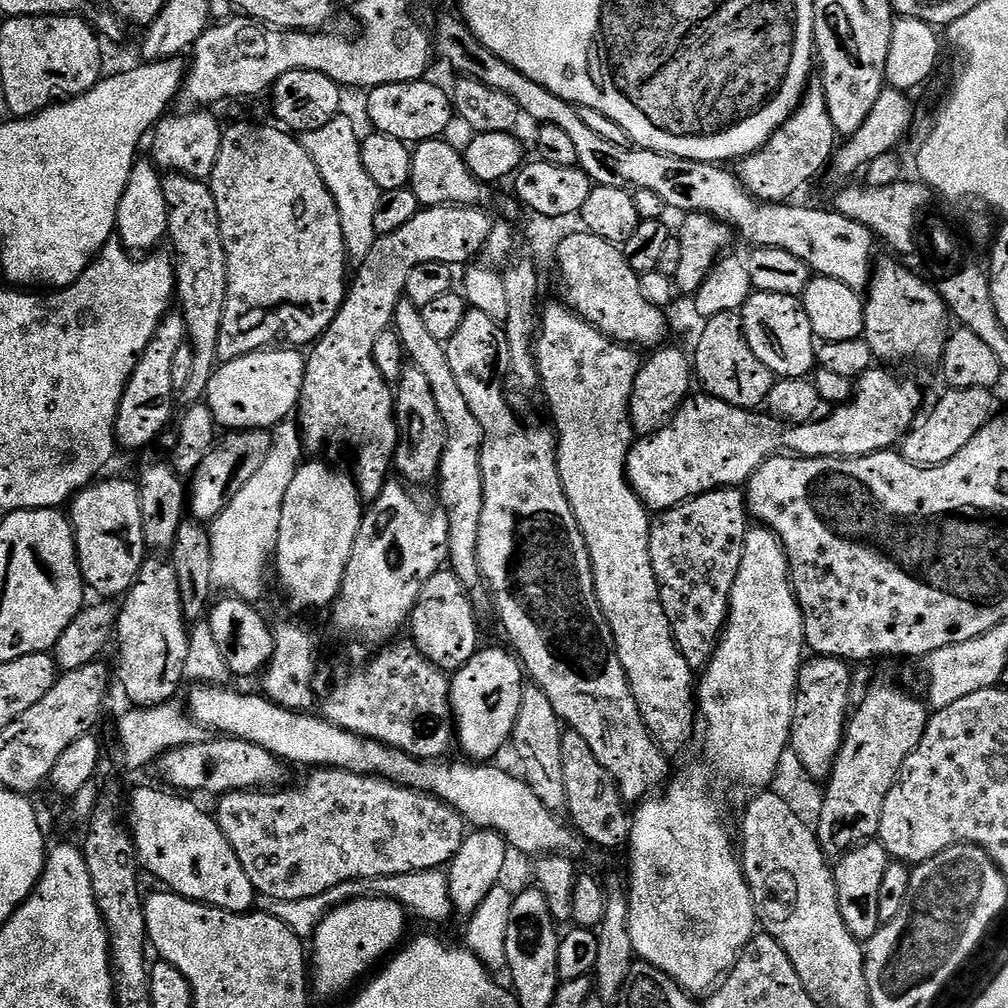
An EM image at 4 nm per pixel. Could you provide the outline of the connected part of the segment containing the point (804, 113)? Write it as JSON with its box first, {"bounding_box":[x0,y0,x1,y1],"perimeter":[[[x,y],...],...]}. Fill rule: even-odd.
{"bounding_box":[739,83,838,204],"perimeter":[[[809,83],[788,121],[757,152],[751,152],[739,161],[740,182],[745,190],[763,203],[783,204],[791,201],[795,192],[802,191],[823,168],[829,167],[838,147],[836,136],[838,130],[826,106],[823,83]]]}

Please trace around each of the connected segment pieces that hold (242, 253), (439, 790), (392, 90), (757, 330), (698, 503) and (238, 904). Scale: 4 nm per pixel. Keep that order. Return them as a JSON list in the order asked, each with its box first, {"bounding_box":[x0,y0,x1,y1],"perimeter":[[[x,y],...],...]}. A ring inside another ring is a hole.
[{"bounding_box":[210,124,350,361],"perimeter":[[[232,124],[224,128],[222,150],[218,150],[218,166],[214,166],[214,174],[210,187],[214,194],[214,202],[218,202],[218,218],[222,226],[222,242],[226,246],[228,259],[228,301],[222,320],[222,334],[218,338],[217,361],[233,360],[251,352],[267,350],[277,342],[288,346],[311,345],[324,335],[324,331],[334,322],[340,313],[344,296],[350,283],[350,261],[346,242],[343,240],[342,218],[339,217],[338,206],[331,196],[330,190],[315,165],[314,158],[307,153],[301,141],[291,131],[283,127],[271,128],[268,124]]]},{"bounding_box":[186,686,586,858],"perimeter":[[[196,686],[193,687],[193,692],[189,694],[188,700],[186,699],[186,708],[193,718],[195,718],[200,724],[203,724],[205,728],[209,730],[215,730],[217,733],[223,734],[228,738],[235,738],[237,740],[245,740],[246,742],[254,742],[254,746],[262,746],[266,750],[270,750],[272,754],[280,757],[281,760],[287,762],[289,765],[295,766],[295,764],[312,764],[308,766],[315,766],[317,769],[321,768],[340,768],[344,772],[353,772],[359,776],[380,776],[383,780],[388,780],[392,784],[400,784],[403,788],[413,788],[419,792],[426,792],[433,796],[437,796],[442,802],[446,802],[458,815],[463,816],[465,821],[473,829],[487,830],[489,832],[497,832],[500,836],[503,836],[504,841],[508,843],[509,849],[521,852],[524,856],[532,856],[531,858],[539,858],[541,856],[550,856],[553,854],[563,854],[573,858],[580,858],[583,854],[584,848],[586,849],[586,841],[575,828],[564,824],[560,821],[561,817],[557,813],[552,812],[546,806],[542,806],[542,801],[538,799],[538,794],[534,794],[534,790],[530,790],[530,786],[519,775],[511,776],[504,768],[491,768],[493,765],[488,762],[463,762],[464,764],[447,764],[447,759],[441,758],[439,760],[419,760],[416,756],[411,756],[409,752],[403,752],[397,748],[392,748],[388,744],[383,744],[381,740],[367,740],[365,736],[359,736],[353,732],[347,732],[344,728],[339,728],[338,725],[332,724],[329,720],[321,718],[319,715],[308,716],[312,714],[305,714],[304,712],[294,712],[291,708],[283,708],[278,706],[272,700],[268,699],[263,694],[257,694],[257,696],[243,696],[240,692],[231,692],[228,686]]]},{"bounding_box":[368,79,454,146],"perimeter":[[[431,79],[415,80],[414,82],[402,82],[401,84],[387,84],[371,89],[368,96],[368,120],[375,131],[382,134],[390,134],[390,138],[398,138],[404,144],[415,146],[423,140],[434,140],[445,135],[444,131],[454,121],[454,105],[452,97],[444,92],[436,84],[431,84]]]},{"bounding_box":[740,291,818,378],"perimeter":[[[753,291],[742,305],[740,321],[746,340],[750,342],[750,350],[758,354],[758,362],[767,366],[773,377],[804,378],[817,367],[818,341],[810,326],[810,318],[806,318],[804,301],[800,296]]]},{"bounding_box":[650,487,750,670],"perimeter":[[[739,487],[719,488],[659,513],[650,530],[650,562],[658,578],[662,606],[670,618],[676,645],[682,650],[686,662],[693,670],[703,670],[712,661],[724,625],[728,622],[728,607],[732,602],[734,578],[742,566],[742,546],[750,527],[750,513],[745,493]]]},{"bounding_box":[126,788,258,912],"perimeter":[[[140,788],[132,796],[132,801],[127,801],[126,814],[130,823],[130,831],[132,834],[132,840],[136,843],[136,855],[139,863],[143,865],[145,869],[148,868],[161,880],[165,889],[177,892],[180,896],[185,896],[191,900],[197,900],[203,904],[209,904],[215,908],[221,908],[227,912],[251,912],[257,907],[258,893],[256,888],[250,882],[250,874],[246,874],[246,870],[242,866],[242,862],[238,862],[238,854],[234,854],[234,846],[230,846],[230,842],[226,838],[226,834],[222,834],[222,830],[218,826],[215,815],[203,812],[198,805],[195,804],[195,799],[189,798],[184,794],[177,794],[175,791],[167,790],[163,792],[160,788]]]}]

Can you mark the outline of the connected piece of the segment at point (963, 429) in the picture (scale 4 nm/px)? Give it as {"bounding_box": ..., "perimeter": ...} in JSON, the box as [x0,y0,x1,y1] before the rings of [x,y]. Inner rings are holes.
{"bounding_box":[902,388,993,466],"perimeter":[[[958,388],[945,391],[945,396],[936,404],[936,409],[923,417],[919,426],[902,441],[902,455],[912,464],[931,466],[933,464],[945,464],[954,454],[958,454],[974,439],[979,432],[993,419],[992,395],[986,388]]]}

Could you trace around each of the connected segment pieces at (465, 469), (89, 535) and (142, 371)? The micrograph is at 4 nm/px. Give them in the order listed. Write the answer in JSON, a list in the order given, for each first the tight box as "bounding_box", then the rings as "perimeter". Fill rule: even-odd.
[{"bounding_box":[392,298,484,590],"perimeter":[[[406,298],[401,299],[392,315],[394,330],[398,338],[404,344],[404,355],[415,368],[422,370],[434,393],[434,402],[438,405],[438,411],[442,413],[442,422],[446,422],[446,434],[448,441],[444,447],[444,458],[440,463],[440,498],[445,514],[448,516],[448,559],[451,571],[464,583],[465,588],[475,590],[481,587],[482,577],[480,574],[480,523],[482,522],[482,510],[484,509],[484,479],[482,478],[482,466],[480,465],[480,451],[484,445],[482,426],[478,426],[478,418],[474,418],[470,410],[470,402],[458,387],[458,381],[450,371],[450,358],[446,358],[446,347],[438,342],[438,338],[430,335],[430,326],[425,313],[414,302]]]},{"bounding_box":[70,479,149,598],"perimeter":[[[135,479],[103,480],[89,484],[83,492],[72,497],[70,519],[85,585],[100,595],[97,597],[123,598],[139,578],[149,551],[142,532],[140,486]]]},{"bounding_box":[116,314,187,449],"perimeter":[[[169,314],[161,320],[154,338],[136,361],[136,369],[124,387],[116,415],[116,442],[121,449],[146,447],[171,422],[176,400],[178,404],[178,390],[174,386],[174,356],[187,339],[183,315]]]}]

